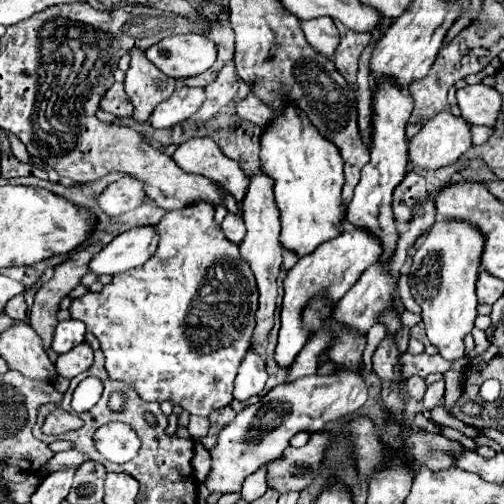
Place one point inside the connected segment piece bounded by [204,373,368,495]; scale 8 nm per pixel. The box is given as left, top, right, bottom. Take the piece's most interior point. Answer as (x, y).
(258, 435)

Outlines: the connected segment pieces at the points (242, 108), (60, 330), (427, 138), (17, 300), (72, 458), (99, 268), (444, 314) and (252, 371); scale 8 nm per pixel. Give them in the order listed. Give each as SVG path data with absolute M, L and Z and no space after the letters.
M248 95L246 99L238 101L236 105L236 113L238 117L254 123L254 125L260 125L260 127L266 127L272 119L274 119L274 111L268 109L262 101L258 101L254 95Z
M68 319L58 323L58 327L54 329L54 339L52 339L52 351L56 355L62 355L66 351L70 351L72 347L80 345L84 341L84 333L86 327L80 321Z
M444 109L442 113L438 113L434 119L430 119L422 129L420 133L410 139L408 143L410 151L410 163L414 167L420 167L420 169L440 169L440 167L446 167L446 165L452 165L454 161L458 161L460 155L464 155L470 147L472 147L472 133L470 133L470 123L464 119L464 117L456 117L452 115L448 109Z
M16 295L12 297L12 301L8 301L6 311L4 311L10 319L14 321L24 321L28 317L28 305L24 301L24 295Z
M72 449L66 453L56 453L56 457L50 461L50 465L46 465L46 473L58 471L62 467L80 467L84 461L88 461L90 457L84 457L84 453Z
M154 227L130 229L118 235L112 243L104 245L96 257L92 257L88 269L100 275L116 275L146 263L158 245L158 235Z
M444 219L432 225L426 233L426 241L418 247L412 259L414 263L408 275L412 297L422 307L428 341L440 349L440 355L446 361L456 361L466 355L464 335L472 331L476 319L478 301L474 291L484 245L486 237L476 225L460 219Z
M250 349L244 361L240 363L240 369L236 375L234 399L246 401L252 395L258 395L264 389L266 379L268 379L268 373L264 367L264 359L258 353L254 353L254 349Z

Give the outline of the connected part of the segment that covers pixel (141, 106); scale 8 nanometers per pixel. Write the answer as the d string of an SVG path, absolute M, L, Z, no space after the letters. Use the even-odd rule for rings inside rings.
M132 49L130 57L132 57L132 63L130 63L130 69L126 71L126 81L124 81L126 93L134 105L134 113L130 119L136 123L146 123L154 107L166 101L174 93L176 81L160 73L144 57L140 49Z

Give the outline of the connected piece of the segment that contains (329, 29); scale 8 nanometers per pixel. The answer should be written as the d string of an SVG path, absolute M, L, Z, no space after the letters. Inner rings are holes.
M316 17L312 21L302 21L300 25L306 35L306 41L326 57L332 57L340 41L334 21L330 17Z

